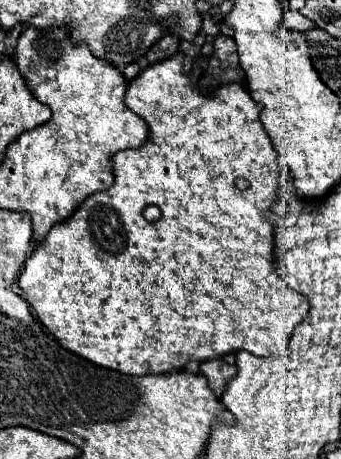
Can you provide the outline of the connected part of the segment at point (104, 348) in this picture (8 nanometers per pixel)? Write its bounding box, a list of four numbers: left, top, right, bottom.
[18,53,310,375]

